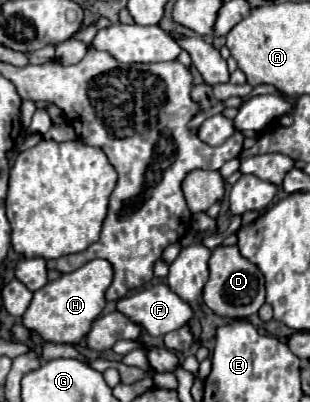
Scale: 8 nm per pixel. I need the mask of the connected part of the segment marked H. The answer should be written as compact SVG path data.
M94 259L74 273L60 275L56 281L38 289L32 297L30 307L22 315L22 325L30 331L36 331L44 341L50 343L78 343L90 331L94 317L98 317L106 305L104 291L112 281L112 269L108 261Z

